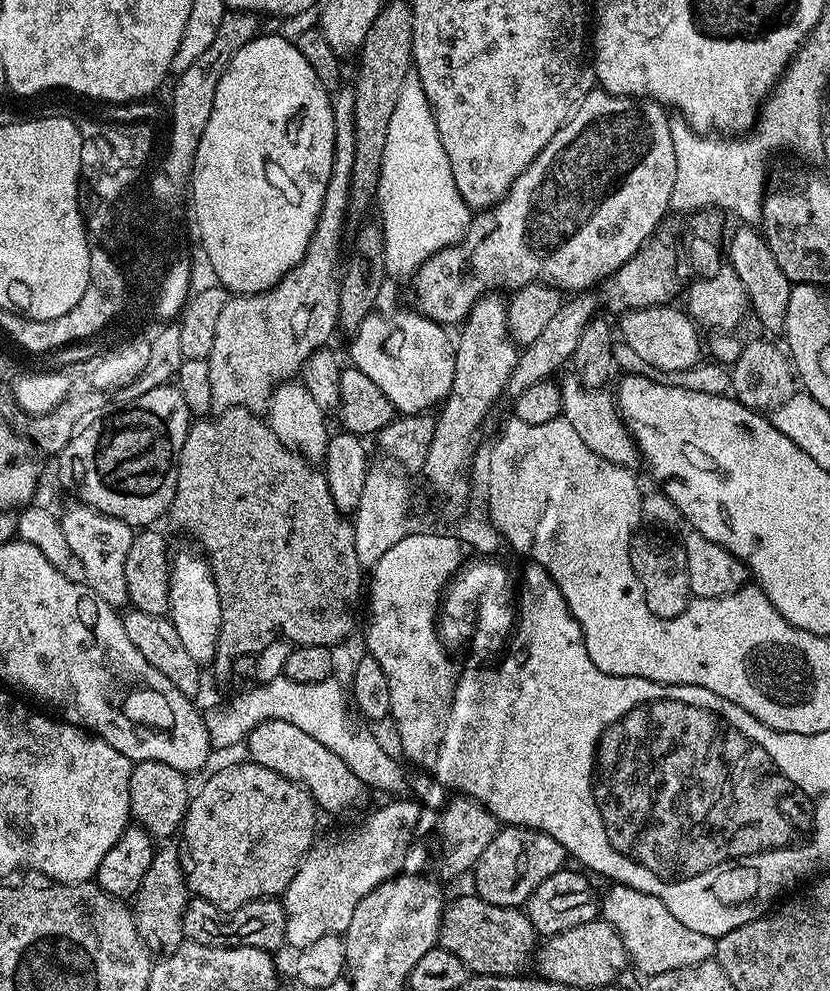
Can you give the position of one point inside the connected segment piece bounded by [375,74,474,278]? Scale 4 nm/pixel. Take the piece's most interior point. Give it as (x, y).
(421, 211)

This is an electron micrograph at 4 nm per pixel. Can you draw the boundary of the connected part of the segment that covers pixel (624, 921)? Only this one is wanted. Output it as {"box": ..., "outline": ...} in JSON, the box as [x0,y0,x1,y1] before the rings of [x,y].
{"box":[600,883,717,975],"outline":[[[613,883],[608,888],[600,900],[601,917],[622,938],[629,961],[634,968],[636,966],[644,972],[643,975],[656,975],[665,973],[666,970],[682,969],[715,957],[717,937],[698,934],[698,930],[690,930],[690,926],[678,922],[678,918],[670,914],[670,910],[662,906],[658,898],[642,894],[641,891],[625,884]]]}

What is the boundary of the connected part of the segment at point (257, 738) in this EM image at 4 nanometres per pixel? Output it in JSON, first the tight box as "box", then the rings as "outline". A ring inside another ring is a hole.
{"box":[246,720,366,812],"outline":[[[264,720],[256,724],[247,733],[246,745],[248,744],[247,759],[258,766],[266,766],[266,770],[274,770],[282,774],[288,780],[307,790],[317,809],[324,812],[344,812],[352,808],[366,793],[366,785],[338,758],[338,754],[326,750],[322,742],[310,738],[310,734],[298,730],[290,722],[281,720]]]}

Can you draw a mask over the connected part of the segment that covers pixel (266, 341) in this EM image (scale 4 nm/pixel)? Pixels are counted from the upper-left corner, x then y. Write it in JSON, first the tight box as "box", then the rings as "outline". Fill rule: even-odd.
{"box":[207,86,355,414],"outline":[[[342,86],[332,96],[332,113],[334,114],[334,158],[332,159],[332,169],[330,170],[330,178],[326,184],[326,194],[322,202],[322,210],[318,214],[318,222],[316,223],[316,232],[310,238],[310,246],[306,246],[306,254],[302,258],[302,262],[298,262],[298,266],[294,266],[285,276],[270,290],[265,292],[255,292],[249,296],[233,295],[226,302],[226,306],[222,306],[222,315],[218,317],[218,327],[214,334],[214,350],[210,350],[207,362],[210,370],[210,398],[212,399],[212,408],[223,410],[225,408],[248,408],[254,413],[260,414],[268,407],[268,399],[272,396],[272,391],[280,384],[291,381],[293,377],[299,373],[304,366],[304,360],[310,358],[310,354],[314,354],[320,348],[325,347],[329,343],[328,339],[332,336],[332,331],[337,331],[339,322],[339,288],[340,276],[338,273],[342,268],[342,257],[340,258],[340,239],[344,236],[344,220],[349,219],[348,215],[348,199],[350,198],[350,170],[354,170],[354,94],[355,87]]]}

